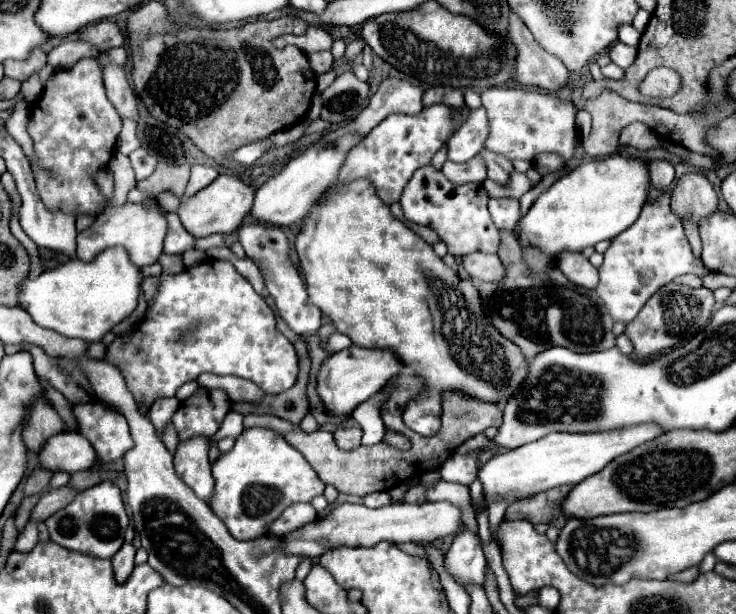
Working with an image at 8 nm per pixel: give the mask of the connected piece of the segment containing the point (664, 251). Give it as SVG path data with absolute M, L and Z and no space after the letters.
M660 192L654 200L646 200L638 220L616 238L612 238L604 252L600 270L600 284L596 294L604 300L608 312L616 322L632 322L646 300L662 286L682 274L704 276L710 270L698 264L692 256L682 222L670 210L670 194Z

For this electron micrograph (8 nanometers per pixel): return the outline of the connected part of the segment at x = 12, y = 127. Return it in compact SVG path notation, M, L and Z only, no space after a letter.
M20 100L14 108L12 108L12 114L10 118L4 122L8 134L22 146L22 150L26 152L26 156L30 158L32 156L32 142L30 142L30 136L26 132L26 124L30 120L30 108L24 100Z

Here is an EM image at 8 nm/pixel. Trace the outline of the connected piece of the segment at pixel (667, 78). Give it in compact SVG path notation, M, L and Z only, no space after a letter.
M666 67L655 68L647 74L639 88L640 92L650 96L673 96L680 90L680 75Z

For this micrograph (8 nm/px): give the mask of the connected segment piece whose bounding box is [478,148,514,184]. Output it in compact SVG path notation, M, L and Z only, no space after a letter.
M482 148L478 152L478 156L484 160L484 164L488 168L488 178L494 180L494 182L504 184L504 180L508 180L508 172L514 170L512 168L512 162L508 158L504 158L504 156L488 150L488 148Z

